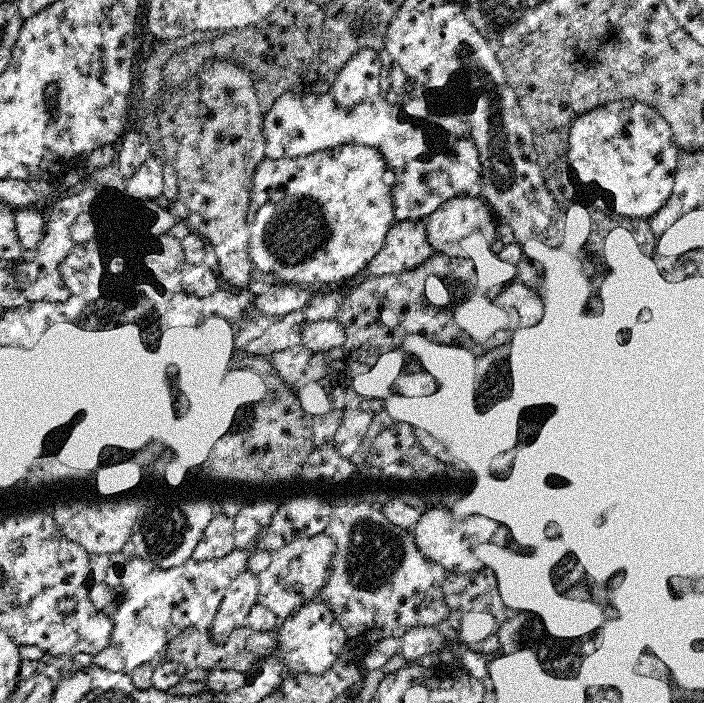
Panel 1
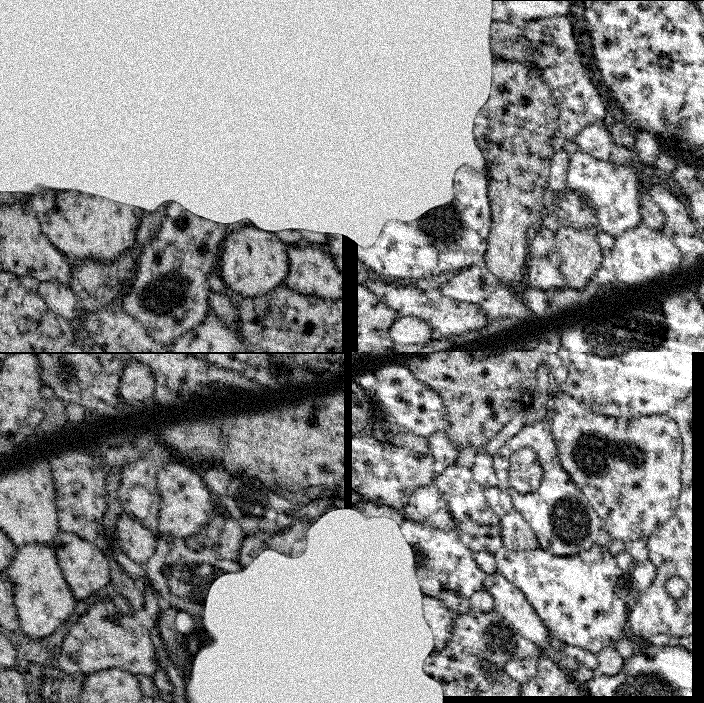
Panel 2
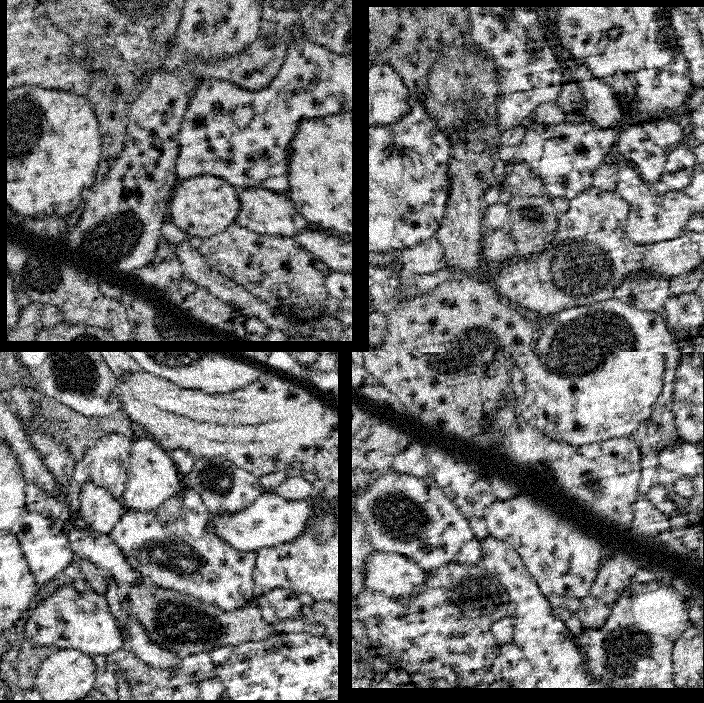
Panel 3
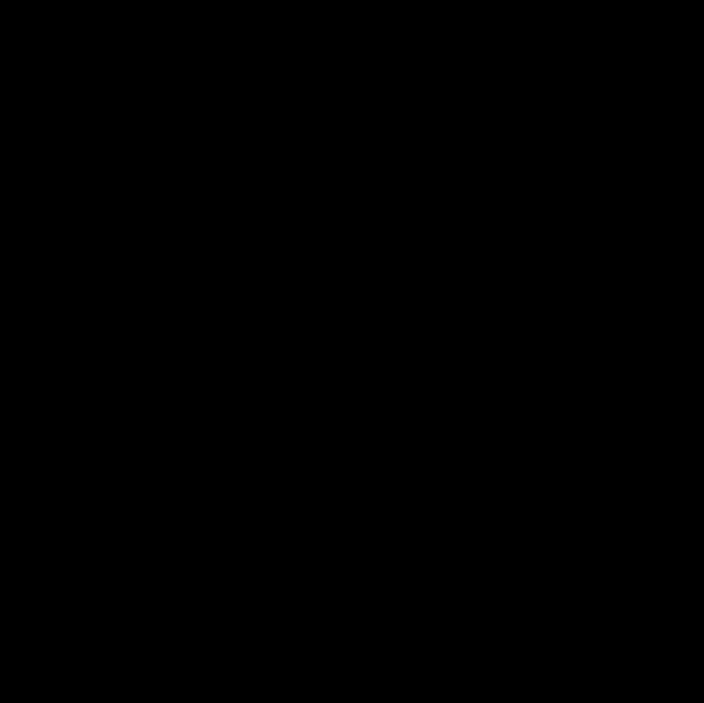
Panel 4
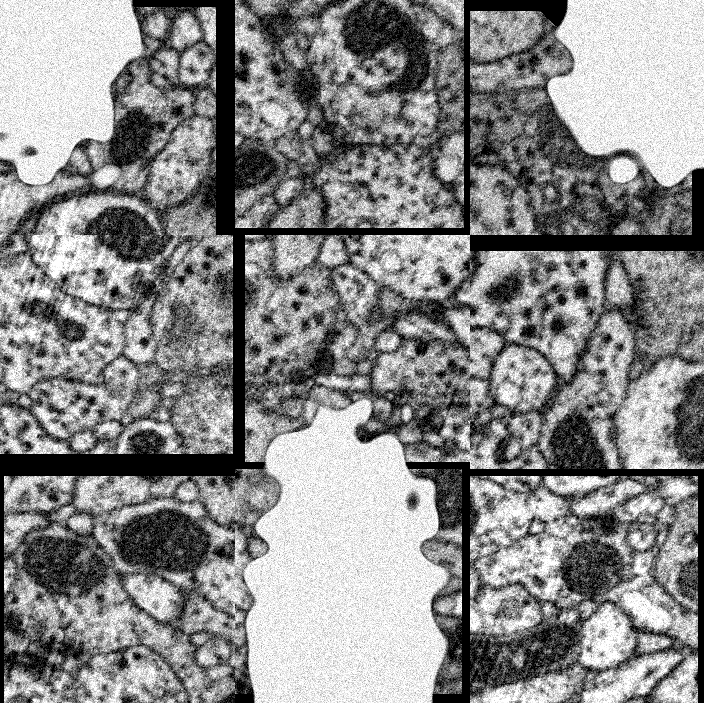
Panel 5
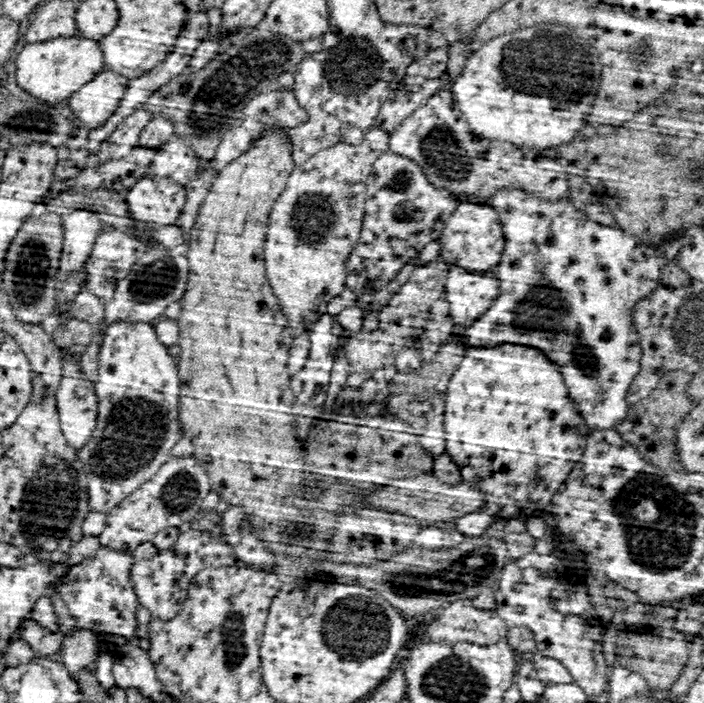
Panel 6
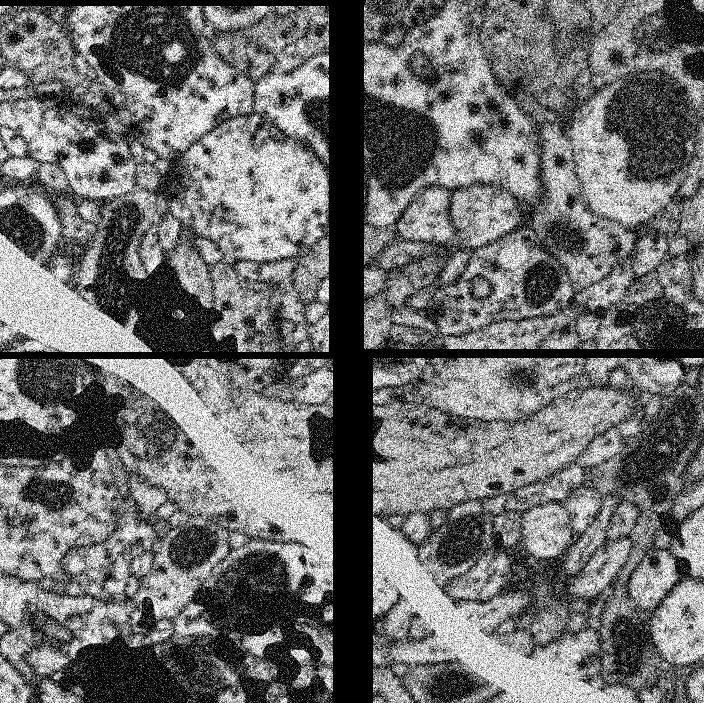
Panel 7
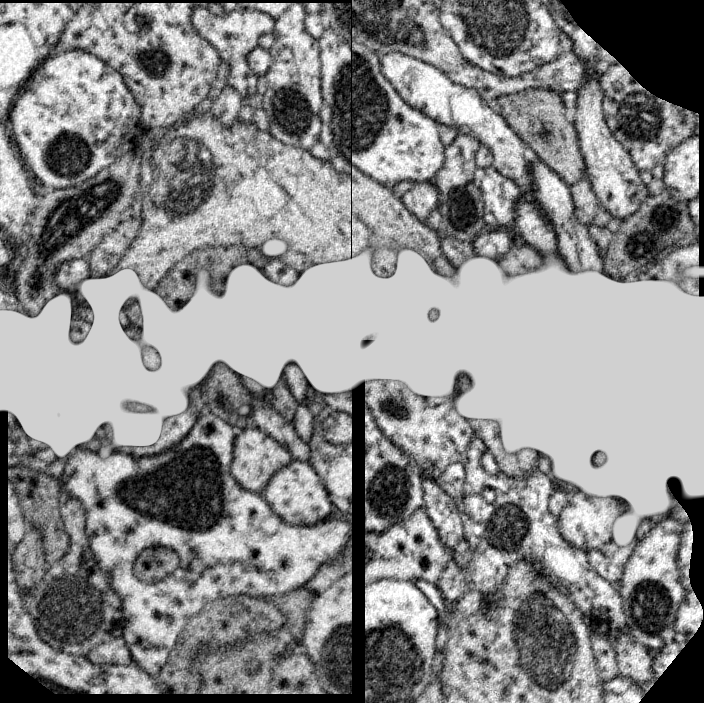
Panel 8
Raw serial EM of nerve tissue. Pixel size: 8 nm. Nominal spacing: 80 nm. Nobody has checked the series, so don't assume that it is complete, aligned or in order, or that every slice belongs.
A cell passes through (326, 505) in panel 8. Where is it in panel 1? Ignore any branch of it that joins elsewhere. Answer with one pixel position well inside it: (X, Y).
(465, 228)

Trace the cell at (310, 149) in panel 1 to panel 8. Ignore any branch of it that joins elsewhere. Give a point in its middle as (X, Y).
(235, 541)

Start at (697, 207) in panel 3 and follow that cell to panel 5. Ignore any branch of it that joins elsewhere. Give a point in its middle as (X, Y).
(122, 147)

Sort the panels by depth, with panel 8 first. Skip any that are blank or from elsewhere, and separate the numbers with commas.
8, 7, 6, 5, 3, 2, 1

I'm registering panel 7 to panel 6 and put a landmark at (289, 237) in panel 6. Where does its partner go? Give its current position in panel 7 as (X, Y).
(503, 397)

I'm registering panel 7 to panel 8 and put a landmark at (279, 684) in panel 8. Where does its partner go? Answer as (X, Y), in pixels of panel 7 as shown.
(598, 46)

